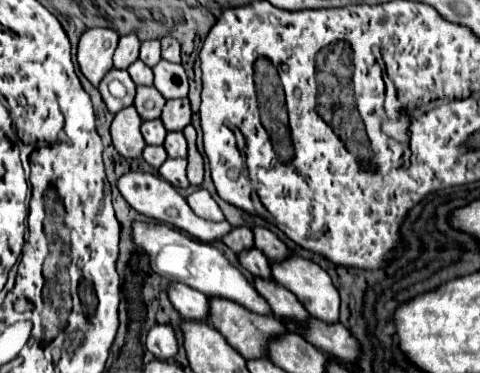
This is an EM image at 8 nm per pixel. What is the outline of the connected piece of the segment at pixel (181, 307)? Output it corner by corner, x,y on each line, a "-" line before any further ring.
170,282
168,296
182,318
196,320
196,322
208,322
210,298
206,294
200,294
198,290
192,290
190,286
184,286
180,282

